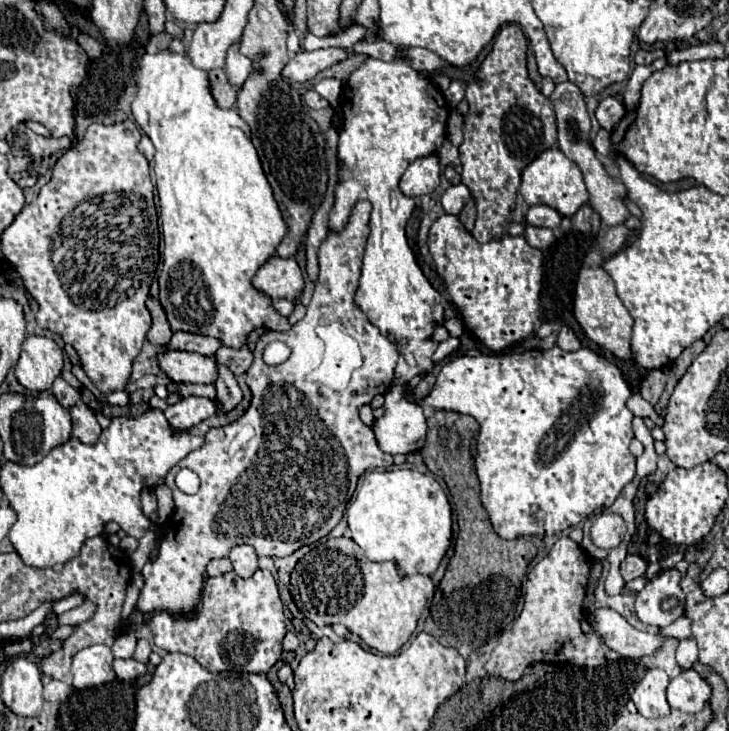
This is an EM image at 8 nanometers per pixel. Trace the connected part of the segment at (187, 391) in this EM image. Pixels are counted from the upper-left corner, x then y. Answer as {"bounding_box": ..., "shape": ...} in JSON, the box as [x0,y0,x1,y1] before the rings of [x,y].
{"bounding_box":[169,384,215,396],"shape":[[[169,384],[169,392],[181,392],[183,396],[215,396],[215,386],[213,384]]]}

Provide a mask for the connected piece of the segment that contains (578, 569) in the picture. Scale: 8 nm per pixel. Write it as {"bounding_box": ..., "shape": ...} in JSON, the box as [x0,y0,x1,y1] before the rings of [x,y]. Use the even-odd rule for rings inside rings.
{"bounding_box":[485,538,607,682],"shape":[[[559,538],[549,554],[527,574],[525,604],[515,624],[499,638],[497,648],[485,664],[489,676],[517,682],[525,668],[535,662],[567,662],[571,666],[599,668],[607,664],[607,646],[595,634],[583,610],[583,584],[587,584],[591,558],[571,538]]]}

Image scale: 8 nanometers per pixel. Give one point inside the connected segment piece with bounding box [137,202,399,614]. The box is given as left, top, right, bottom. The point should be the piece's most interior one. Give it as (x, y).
(301, 444)

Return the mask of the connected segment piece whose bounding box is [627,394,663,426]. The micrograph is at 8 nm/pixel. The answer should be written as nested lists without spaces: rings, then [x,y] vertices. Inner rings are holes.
[[[633,394],[633,396],[629,398],[627,408],[629,408],[635,416],[641,416],[641,418],[651,418],[657,426],[663,426],[663,416],[659,416],[659,414],[655,412],[655,408],[653,408],[647,400],[643,400],[639,394]]]

